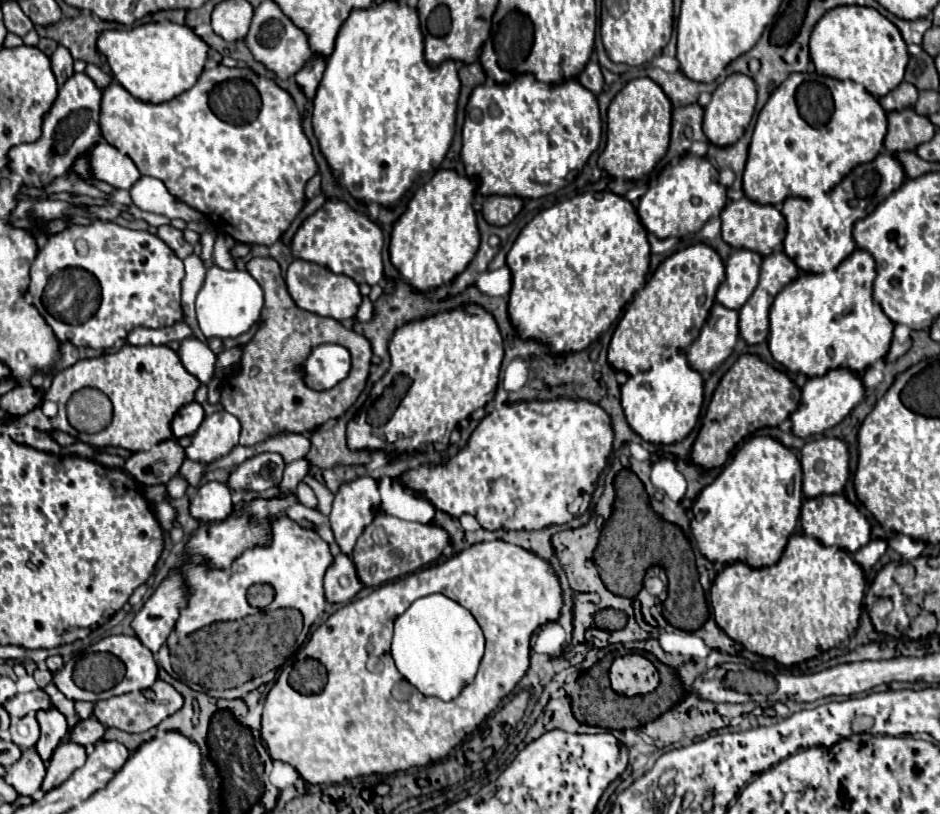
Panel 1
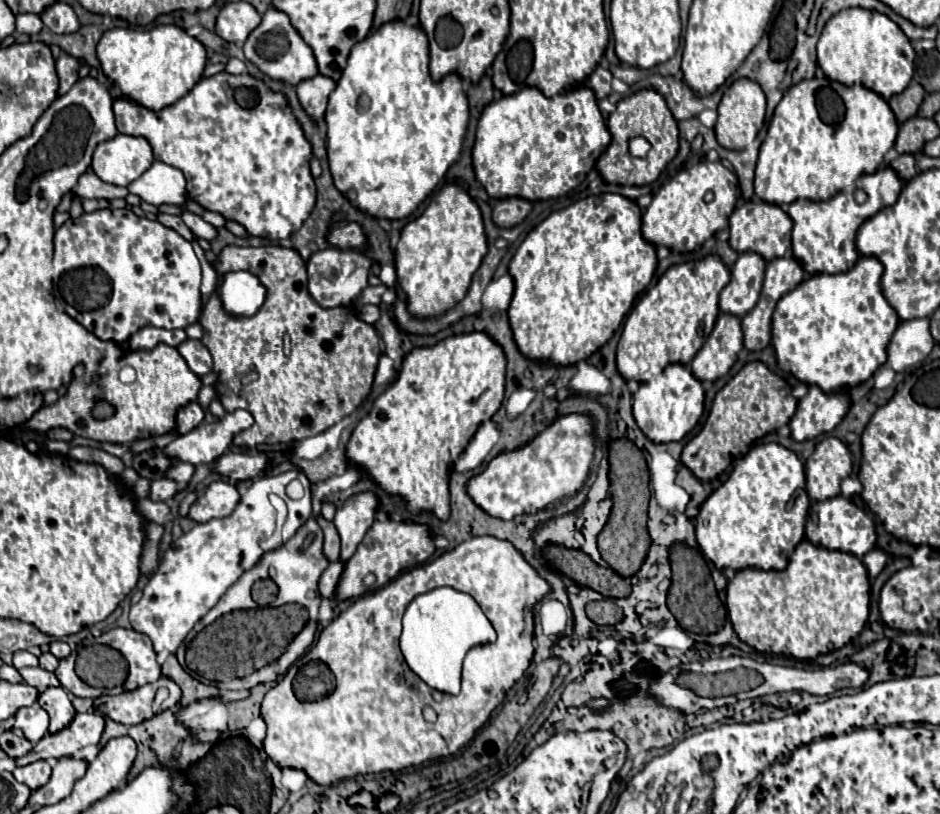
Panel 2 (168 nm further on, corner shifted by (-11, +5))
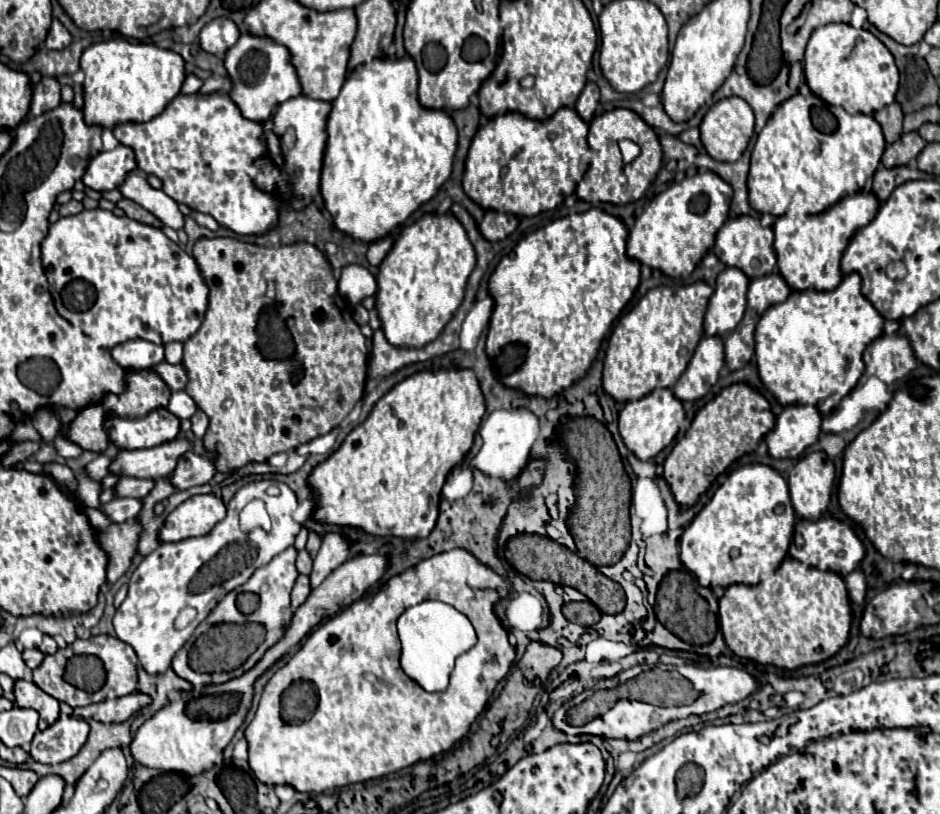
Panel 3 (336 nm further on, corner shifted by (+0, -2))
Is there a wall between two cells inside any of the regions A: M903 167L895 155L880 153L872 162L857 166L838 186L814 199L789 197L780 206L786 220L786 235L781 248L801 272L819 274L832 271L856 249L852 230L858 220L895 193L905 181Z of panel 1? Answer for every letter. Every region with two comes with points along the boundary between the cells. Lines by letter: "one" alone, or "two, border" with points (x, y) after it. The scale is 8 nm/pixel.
A: one

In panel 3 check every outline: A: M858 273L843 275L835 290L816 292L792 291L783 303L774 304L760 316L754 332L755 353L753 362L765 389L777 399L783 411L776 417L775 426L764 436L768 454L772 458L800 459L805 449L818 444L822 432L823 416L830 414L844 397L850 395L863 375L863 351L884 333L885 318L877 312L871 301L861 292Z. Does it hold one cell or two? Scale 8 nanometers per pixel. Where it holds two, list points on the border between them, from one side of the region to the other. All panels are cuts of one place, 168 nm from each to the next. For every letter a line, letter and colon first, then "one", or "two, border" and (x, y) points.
A: two, border (783, 407), (792, 403), (809, 404), (816, 406), (823, 415)

